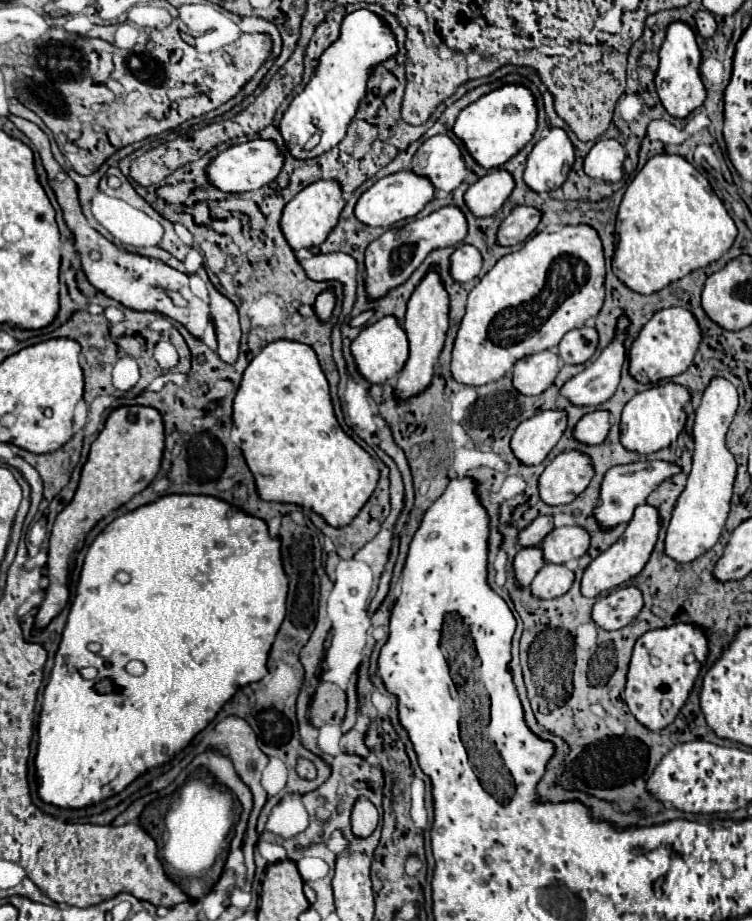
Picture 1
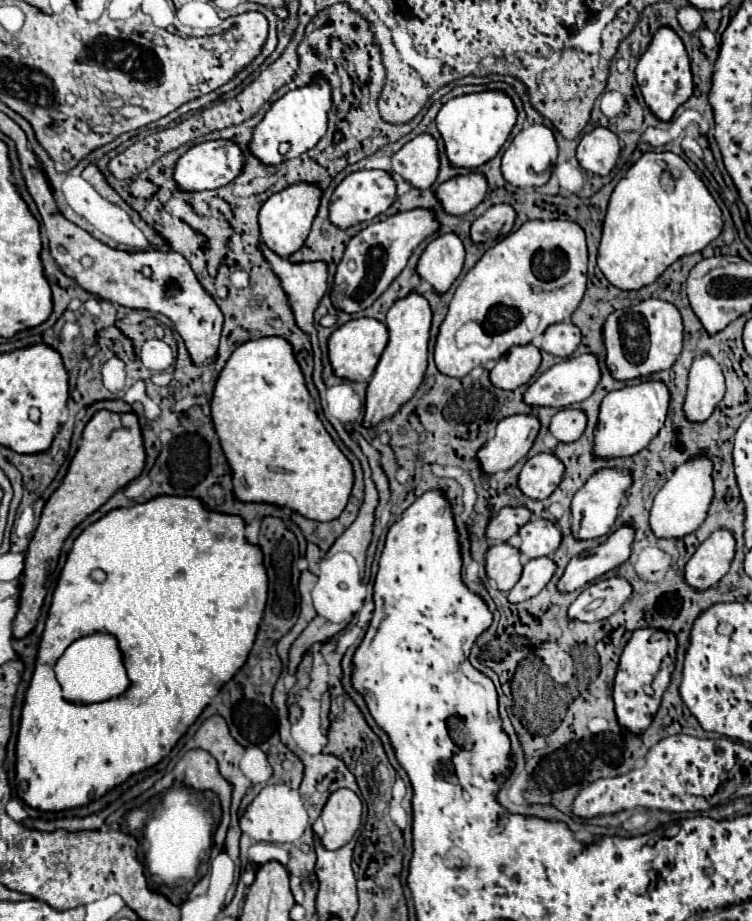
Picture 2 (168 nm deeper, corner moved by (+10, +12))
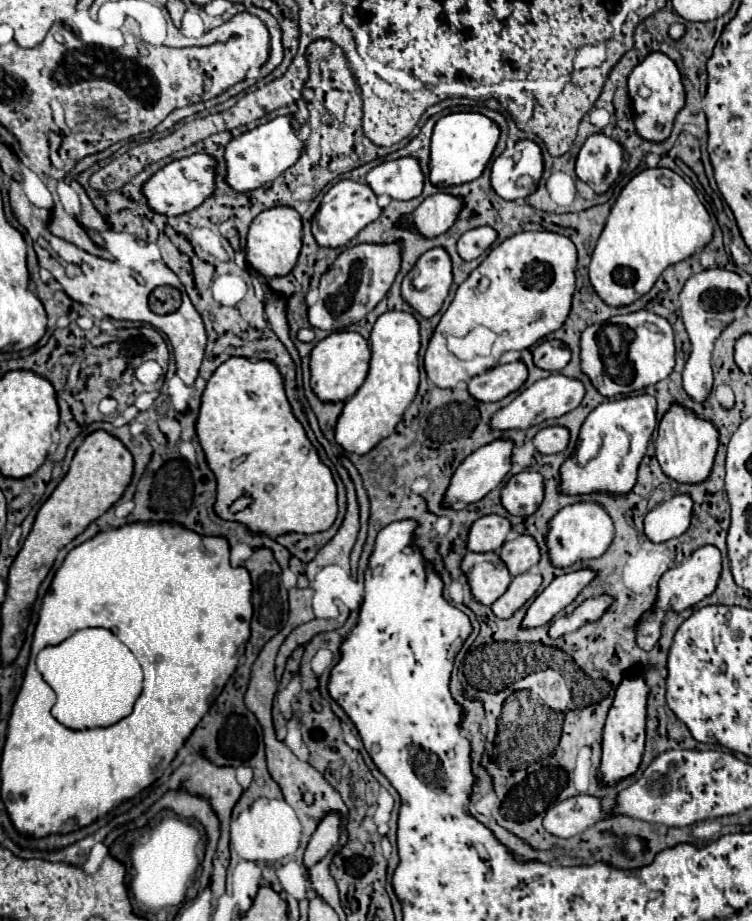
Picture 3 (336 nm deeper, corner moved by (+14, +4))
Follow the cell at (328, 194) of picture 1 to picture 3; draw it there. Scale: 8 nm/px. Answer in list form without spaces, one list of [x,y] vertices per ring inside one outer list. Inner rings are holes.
[[[288,205],[272,207],[260,213],[250,225],[248,243],[246,243],[246,261],[266,279],[276,275],[286,275],[296,265],[300,247],[302,247],[302,215]]]

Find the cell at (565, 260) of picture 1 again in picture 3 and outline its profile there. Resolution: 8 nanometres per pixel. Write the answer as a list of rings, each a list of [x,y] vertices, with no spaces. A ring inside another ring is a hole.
[[[524,231],[524,233],[516,233],[510,239],[502,241],[498,247],[494,247],[488,257],[468,275],[468,279],[458,287],[454,301],[450,303],[450,307],[446,309],[446,313],[442,315],[430,345],[426,349],[424,355],[424,369],[428,373],[428,379],[436,385],[436,387],[456,387],[458,381],[468,381],[480,373],[484,373],[486,369],[494,367],[500,359],[502,353],[510,351],[510,349],[528,349],[532,347],[536,341],[540,341],[542,337],[546,337],[548,333],[560,329],[566,321],[566,317],[570,315],[570,307],[572,307],[572,295],[576,291],[576,245],[558,233],[550,233],[550,231]],[[488,279],[488,287],[482,289],[480,281]],[[480,327],[491,330],[496,333],[496,341],[492,347],[492,353],[488,357],[476,357],[472,361],[460,361],[456,355],[452,355],[446,349],[446,337],[448,335],[456,335],[456,337],[464,337],[468,331],[479,329]]]

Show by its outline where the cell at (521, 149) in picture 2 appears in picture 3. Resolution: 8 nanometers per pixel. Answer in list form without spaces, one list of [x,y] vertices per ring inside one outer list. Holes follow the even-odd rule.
[[[522,139],[492,163],[492,187],[502,199],[524,199],[538,189],[542,171],[544,159],[540,145],[532,139]]]

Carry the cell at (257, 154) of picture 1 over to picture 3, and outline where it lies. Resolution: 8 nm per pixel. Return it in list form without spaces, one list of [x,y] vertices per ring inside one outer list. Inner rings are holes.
[[[198,153],[190,157],[176,159],[154,173],[144,185],[144,195],[148,197],[148,205],[162,215],[182,215],[186,211],[196,209],[204,203],[216,189],[216,159],[208,153]]]

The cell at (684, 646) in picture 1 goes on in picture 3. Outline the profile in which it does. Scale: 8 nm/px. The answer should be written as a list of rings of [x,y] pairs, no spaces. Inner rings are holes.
[[[630,671],[622,677],[620,685],[616,687],[614,703],[608,711],[606,727],[604,727],[604,743],[602,743],[602,781],[614,785],[616,781],[636,773],[642,751],[644,751],[644,733],[646,733],[646,705],[648,705],[650,687],[646,685],[646,671]]]

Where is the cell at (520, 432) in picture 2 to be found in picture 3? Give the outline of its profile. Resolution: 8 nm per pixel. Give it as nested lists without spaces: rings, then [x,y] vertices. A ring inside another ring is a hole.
[[[496,439],[496,441],[480,447],[476,453],[468,455],[452,477],[452,485],[448,487],[448,493],[444,497],[444,505],[452,505],[456,501],[476,503],[484,495],[488,495],[494,487],[500,485],[500,481],[512,469],[512,457],[510,457],[512,451],[514,451],[514,441],[512,439]]]

